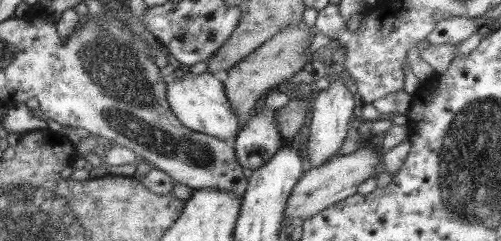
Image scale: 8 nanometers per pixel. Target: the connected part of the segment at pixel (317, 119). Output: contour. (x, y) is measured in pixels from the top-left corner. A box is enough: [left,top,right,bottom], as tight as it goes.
[304,78,357,167]

